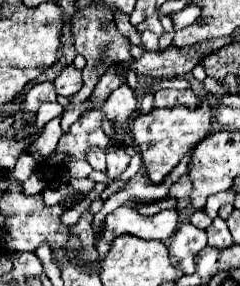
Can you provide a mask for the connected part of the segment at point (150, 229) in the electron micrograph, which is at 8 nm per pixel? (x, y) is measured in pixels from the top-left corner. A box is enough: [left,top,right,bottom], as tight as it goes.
[97,207,179,257]

